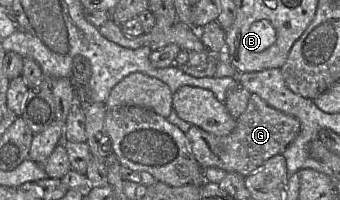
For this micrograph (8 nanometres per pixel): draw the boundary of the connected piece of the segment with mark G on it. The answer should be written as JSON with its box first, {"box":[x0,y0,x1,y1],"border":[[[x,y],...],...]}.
{"box":[185,93,300,177],"border":[[[252,93],[246,109],[236,119],[236,127],[231,133],[216,136],[192,125],[185,134],[195,159],[203,169],[216,167],[245,177],[255,172],[271,157],[282,154],[296,138],[299,130],[300,122],[297,118],[271,107],[260,96]]]}

